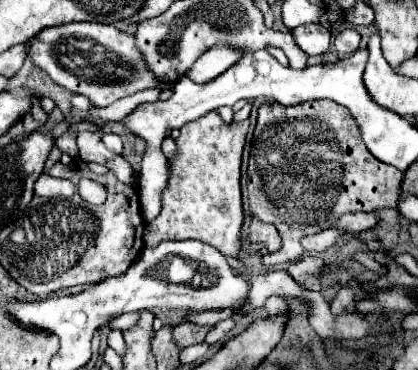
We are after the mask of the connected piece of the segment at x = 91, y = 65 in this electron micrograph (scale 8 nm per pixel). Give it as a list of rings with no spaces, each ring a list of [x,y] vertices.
[[[68,23],[46,27],[28,41],[28,59],[46,71],[58,85],[86,95],[96,107],[108,107],[122,97],[150,87],[172,89],[172,85],[160,85],[160,81],[144,69],[144,61],[140,61],[140,53],[134,49],[134,35],[128,35],[114,25]]]

